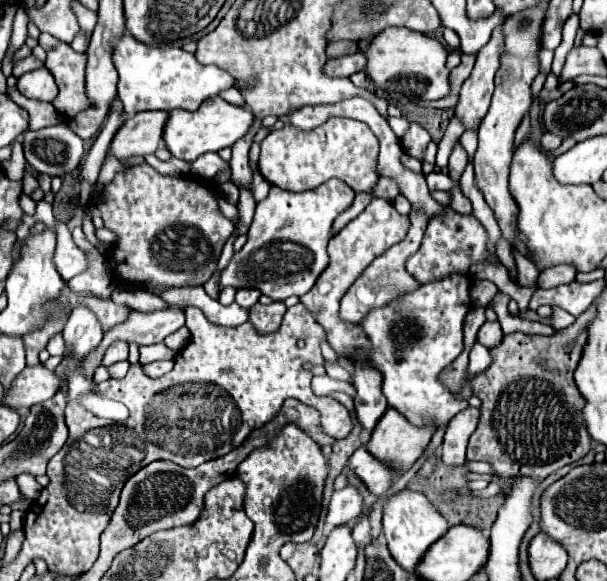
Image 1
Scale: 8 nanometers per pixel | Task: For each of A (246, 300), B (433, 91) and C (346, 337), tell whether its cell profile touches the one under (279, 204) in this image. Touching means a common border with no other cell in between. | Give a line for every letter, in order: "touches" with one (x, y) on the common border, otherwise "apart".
A: touches (251, 288)
B: apart
C: touches (324, 270)

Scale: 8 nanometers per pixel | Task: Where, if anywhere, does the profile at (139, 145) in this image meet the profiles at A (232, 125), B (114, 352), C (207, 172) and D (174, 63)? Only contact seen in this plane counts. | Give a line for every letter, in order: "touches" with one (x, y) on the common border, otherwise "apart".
A: touches (164, 126)
B: apart
C: apart
D: touches (148, 110)

